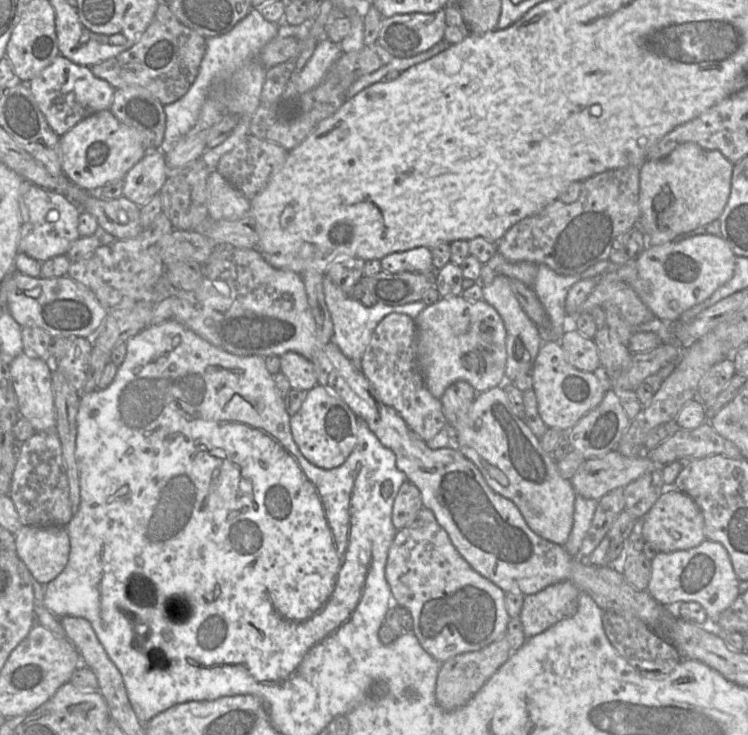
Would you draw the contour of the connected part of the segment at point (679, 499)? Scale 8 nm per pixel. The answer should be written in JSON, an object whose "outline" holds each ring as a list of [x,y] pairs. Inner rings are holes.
{"outline":[[[676,486],[667,487],[645,515],[643,538],[652,543],[658,552],[670,553],[698,546],[706,538],[701,508]]]}

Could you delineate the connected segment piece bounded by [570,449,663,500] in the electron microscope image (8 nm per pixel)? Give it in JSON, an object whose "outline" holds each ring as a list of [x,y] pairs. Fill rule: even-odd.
{"outline":[[[615,449],[601,457],[585,459],[570,482],[576,494],[600,500],[610,491],[623,488],[646,472],[661,470],[661,467],[645,454],[627,457]]]}

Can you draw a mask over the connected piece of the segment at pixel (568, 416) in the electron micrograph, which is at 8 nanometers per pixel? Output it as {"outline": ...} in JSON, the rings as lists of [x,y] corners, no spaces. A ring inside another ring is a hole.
{"outline":[[[544,341],[531,369],[532,390],[536,395],[538,413],[548,428],[569,431],[577,421],[603,400],[604,385],[593,372],[573,367],[567,360],[560,342]]]}

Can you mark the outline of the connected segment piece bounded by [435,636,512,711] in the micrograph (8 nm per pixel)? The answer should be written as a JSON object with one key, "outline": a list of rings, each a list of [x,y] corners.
{"outline":[[[502,636],[481,650],[458,654],[443,662],[436,680],[435,697],[438,705],[447,711],[466,705],[507,662],[511,654],[509,642],[506,636]]]}

